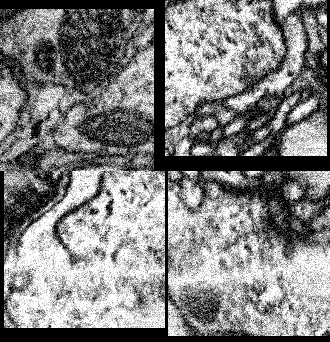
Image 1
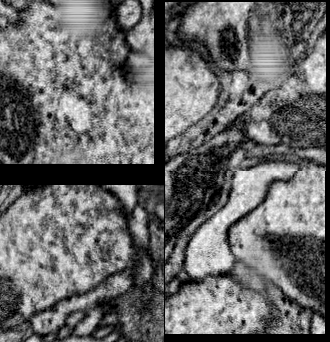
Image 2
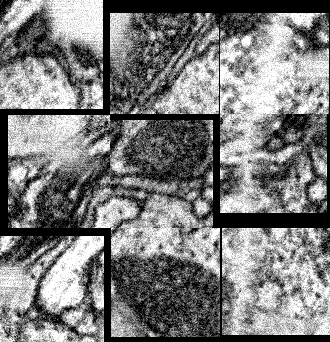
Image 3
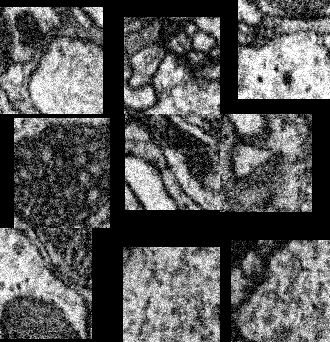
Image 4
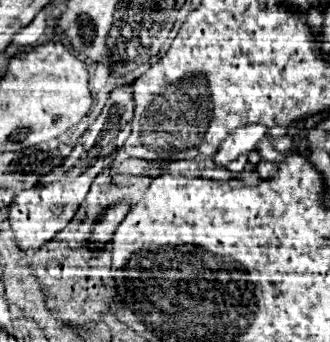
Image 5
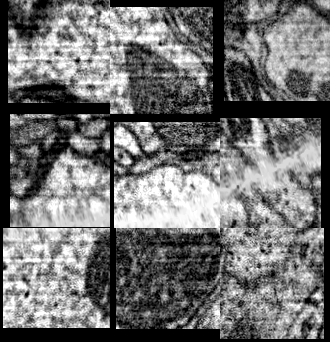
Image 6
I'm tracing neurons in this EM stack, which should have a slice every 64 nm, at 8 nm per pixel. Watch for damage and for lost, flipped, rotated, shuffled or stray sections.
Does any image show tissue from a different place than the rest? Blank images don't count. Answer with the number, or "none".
none

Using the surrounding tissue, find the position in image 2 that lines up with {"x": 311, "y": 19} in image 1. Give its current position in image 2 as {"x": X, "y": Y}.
{"x": 157, "y": 218}

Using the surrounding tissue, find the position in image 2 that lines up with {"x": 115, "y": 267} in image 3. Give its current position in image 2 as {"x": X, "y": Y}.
{"x": 262, "y": 239}

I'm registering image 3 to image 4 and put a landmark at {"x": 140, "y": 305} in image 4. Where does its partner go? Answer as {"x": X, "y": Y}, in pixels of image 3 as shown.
{"x": 326, "y": 291}

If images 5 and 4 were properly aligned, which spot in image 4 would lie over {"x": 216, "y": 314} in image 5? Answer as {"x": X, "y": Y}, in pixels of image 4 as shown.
{"x": 38, "y": 192}

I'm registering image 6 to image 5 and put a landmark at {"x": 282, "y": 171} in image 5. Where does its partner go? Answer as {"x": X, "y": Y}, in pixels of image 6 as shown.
{"x": 82, "y": 158}

